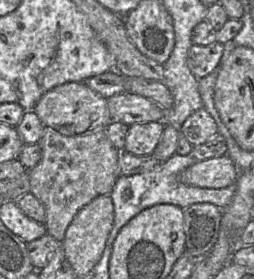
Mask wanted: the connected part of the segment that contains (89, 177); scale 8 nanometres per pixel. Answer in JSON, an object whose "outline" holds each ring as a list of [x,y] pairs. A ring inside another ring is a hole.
{"outline":[[[45,127],[39,142],[42,159],[28,170],[30,193],[45,207],[47,233],[62,242],[75,215],[93,199],[111,194],[121,176],[119,151],[107,136],[106,128],[90,134],[66,136]]]}

